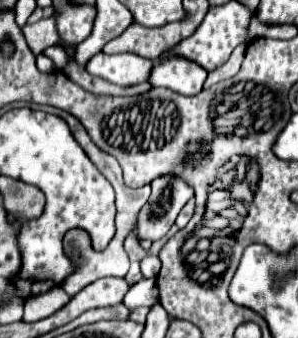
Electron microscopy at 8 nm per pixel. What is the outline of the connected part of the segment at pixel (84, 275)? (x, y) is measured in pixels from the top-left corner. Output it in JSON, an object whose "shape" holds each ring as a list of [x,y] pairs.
{"shape":[[[117,212],[115,215],[115,226],[116,233],[113,237],[113,241],[109,243],[109,247],[107,247],[107,251],[95,251],[93,247],[91,247],[91,239],[89,239],[89,235],[83,231],[83,229],[71,229],[67,235],[65,235],[65,239],[63,239],[63,251],[65,251],[65,255],[69,257],[69,261],[73,261],[73,265],[75,265],[75,271],[71,273],[71,275],[67,275],[65,277],[65,281],[61,283],[61,289],[67,293],[67,295],[73,295],[73,293],[77,293],[77,291],[81,291],[85,285],[89,285],[89,283],[93,283],[93,281],[97,281],[97,279],[101,279],[101,277],[109,277],[109,275],[115,275],[115,277],[125,277],[127,275],[127,271],[129,271],[129,257],[127,257],[127,253],[125,253],[124,240],[127,235],[130,234],[135,229],[129,229],[129,233],[127,233],[127,229],[125,231],[117,231]]]}

